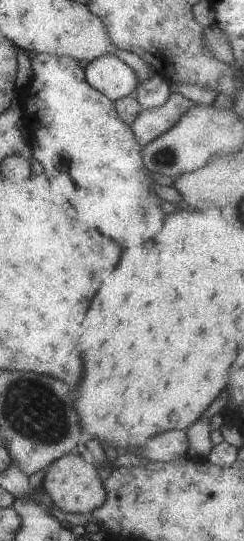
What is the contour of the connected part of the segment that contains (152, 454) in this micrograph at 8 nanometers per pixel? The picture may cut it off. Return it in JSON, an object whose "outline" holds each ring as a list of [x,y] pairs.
{"outline":[[[165,431],[151,437],[137,453],[153,462],[168,462],[187,455],[188,435],[183,431]]]}

